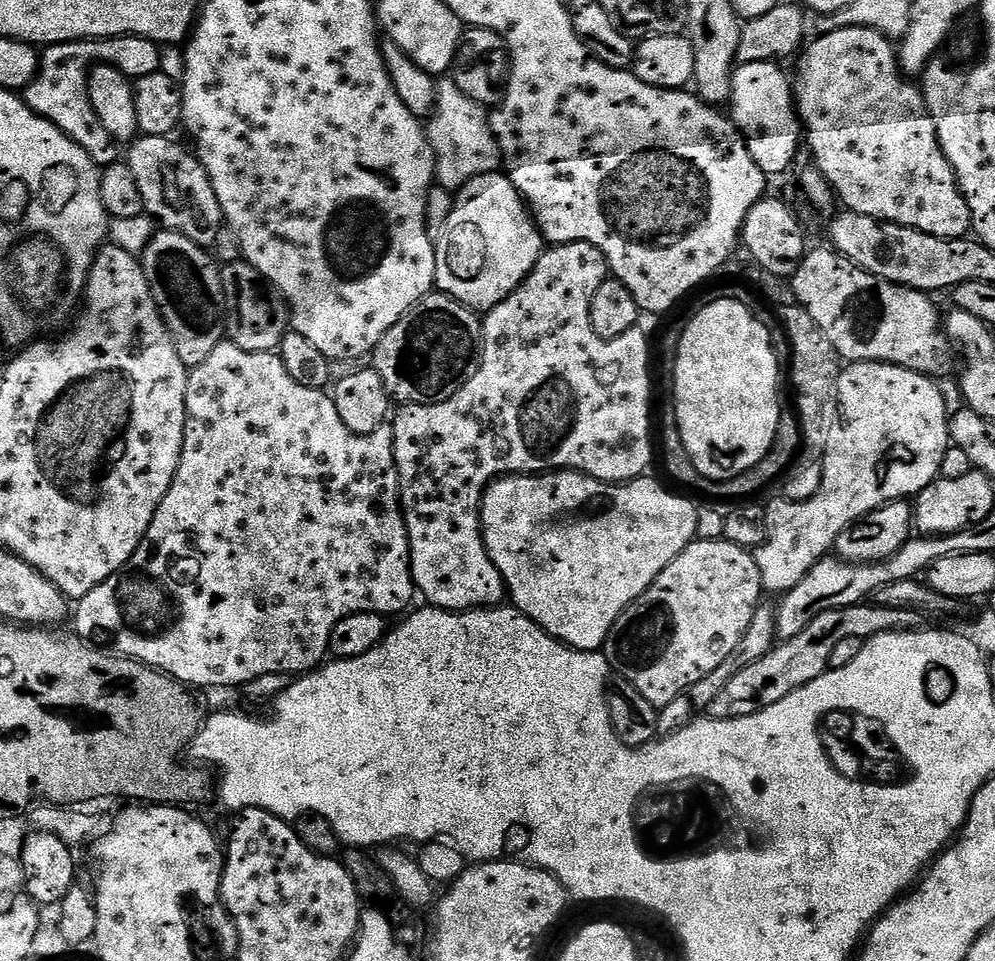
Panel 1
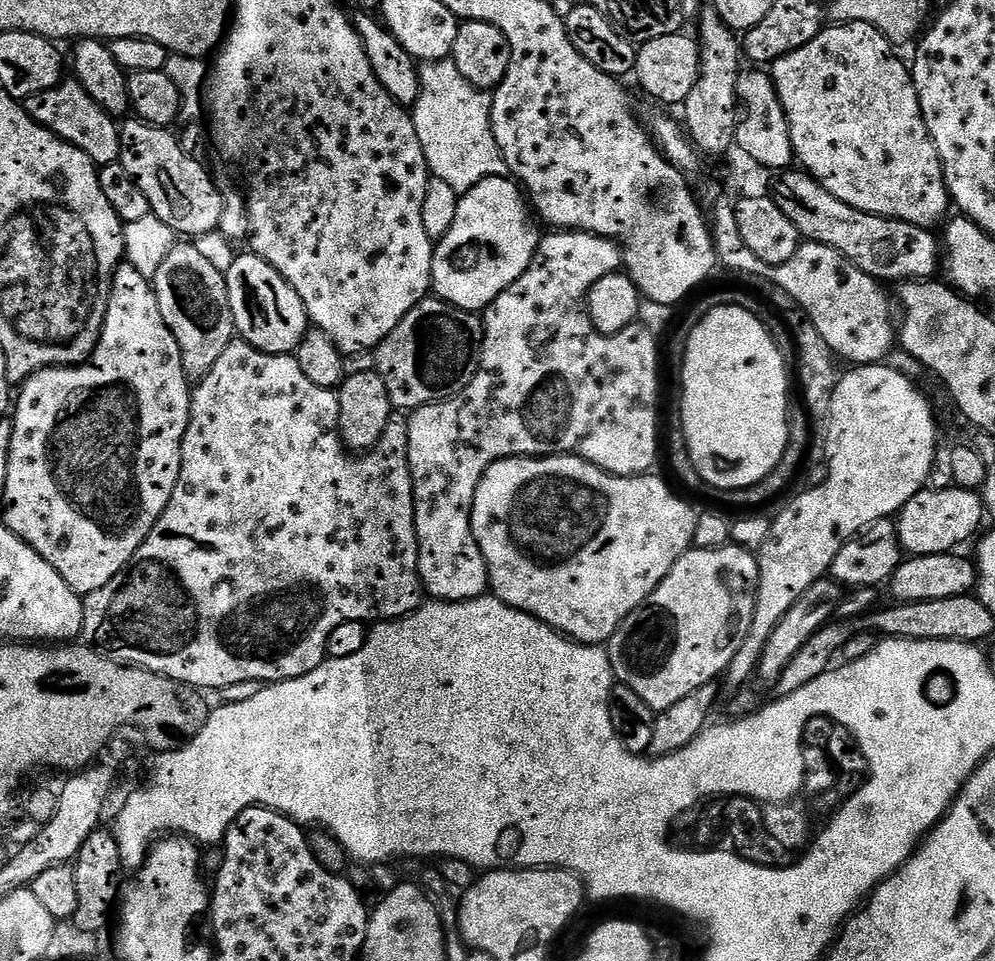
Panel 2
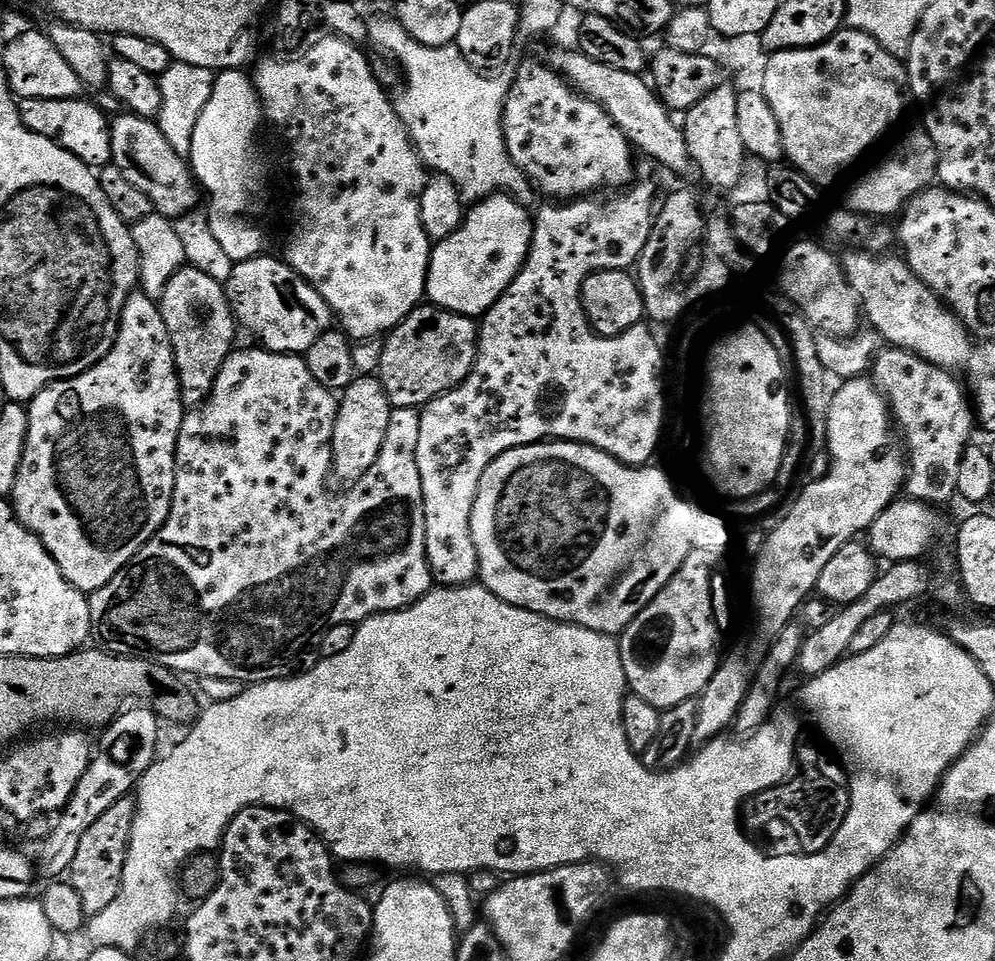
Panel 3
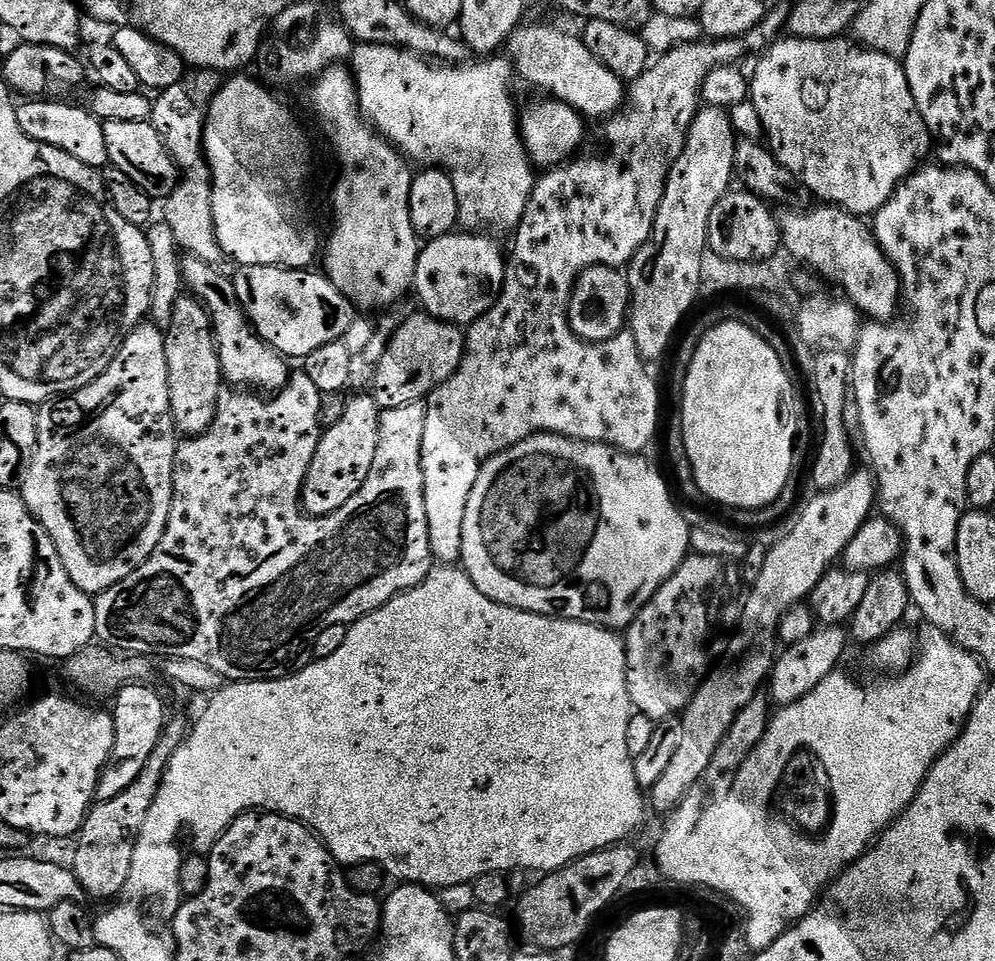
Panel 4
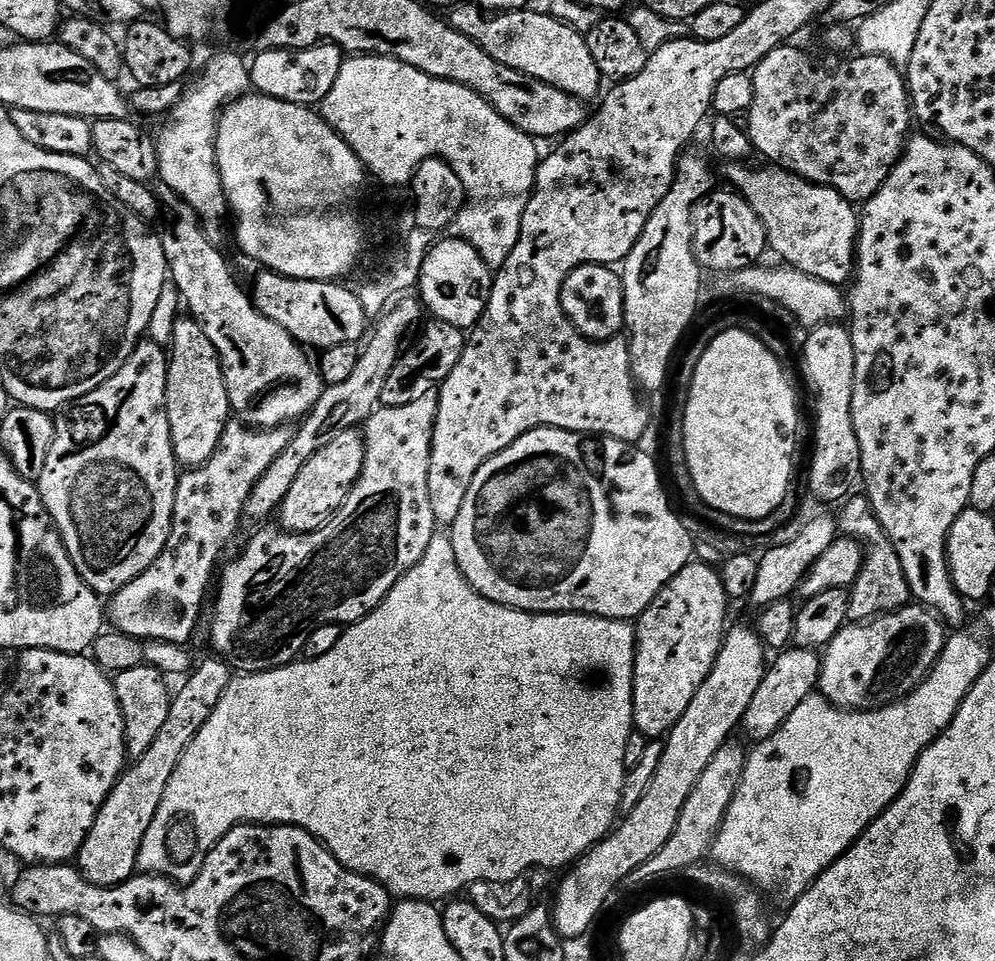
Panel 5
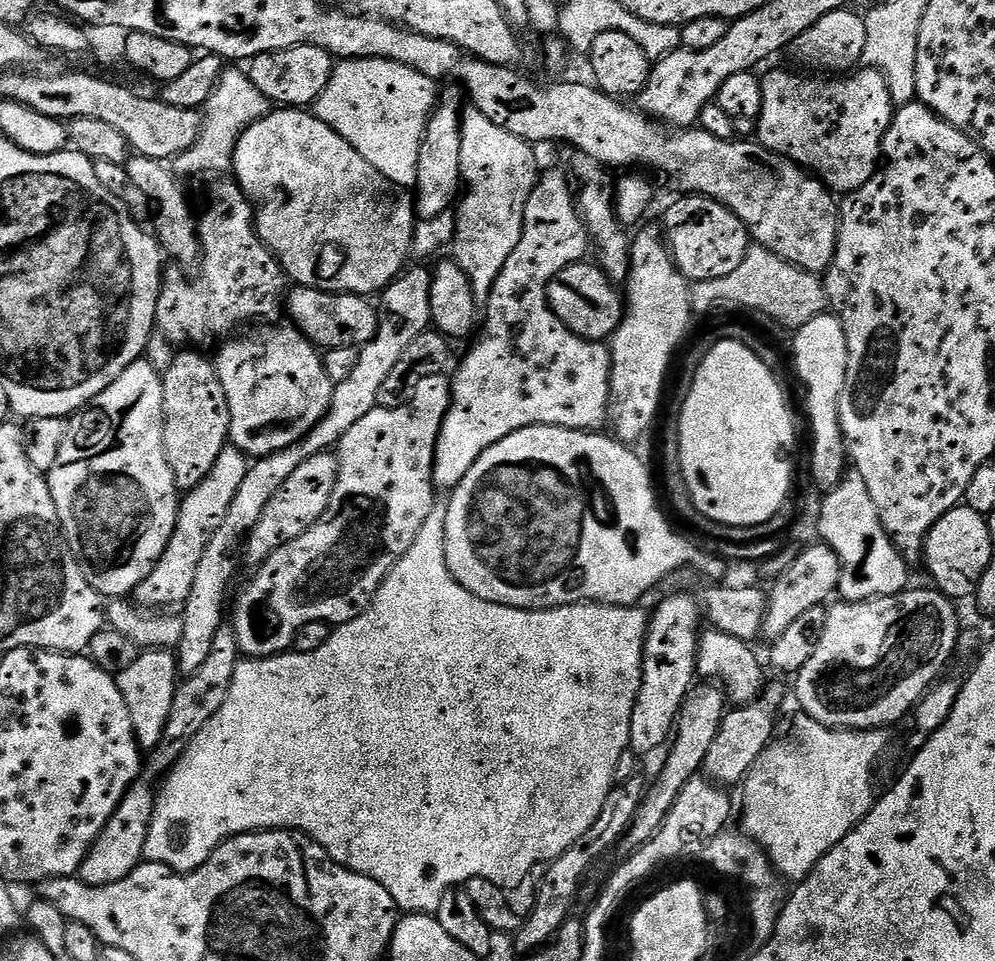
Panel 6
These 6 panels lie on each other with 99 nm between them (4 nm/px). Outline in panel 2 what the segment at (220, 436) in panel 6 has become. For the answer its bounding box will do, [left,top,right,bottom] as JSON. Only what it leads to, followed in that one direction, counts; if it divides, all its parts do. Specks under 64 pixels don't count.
[154,242,237,382]

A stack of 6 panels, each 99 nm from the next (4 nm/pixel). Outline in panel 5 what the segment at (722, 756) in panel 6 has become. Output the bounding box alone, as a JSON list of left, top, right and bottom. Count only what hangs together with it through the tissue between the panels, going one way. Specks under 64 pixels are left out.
[742,646,821,742]

